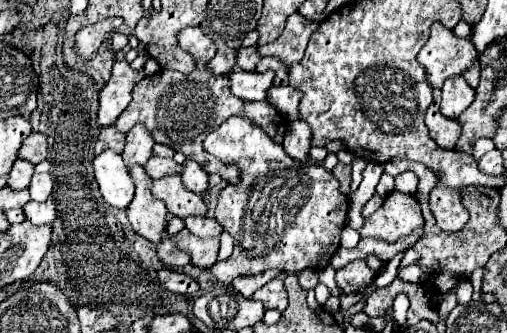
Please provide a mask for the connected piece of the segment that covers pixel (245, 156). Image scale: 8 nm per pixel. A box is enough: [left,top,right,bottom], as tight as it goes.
[204,117,348,283]

